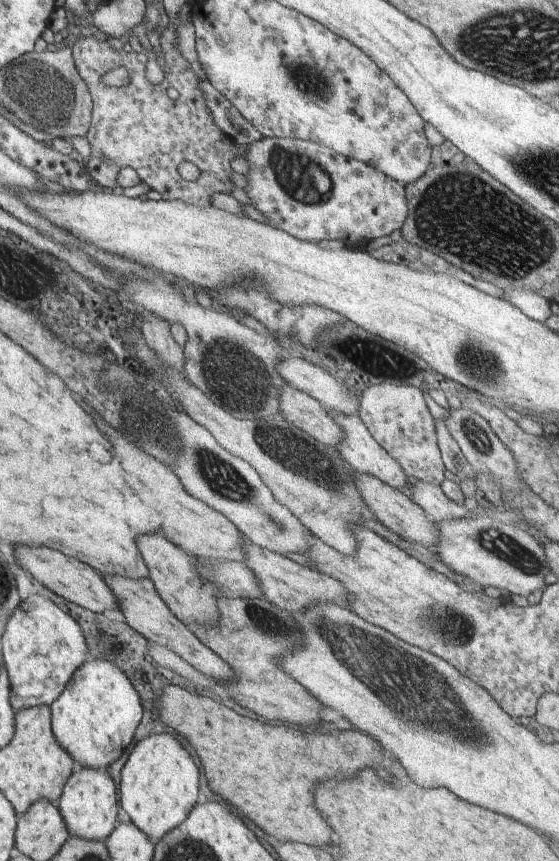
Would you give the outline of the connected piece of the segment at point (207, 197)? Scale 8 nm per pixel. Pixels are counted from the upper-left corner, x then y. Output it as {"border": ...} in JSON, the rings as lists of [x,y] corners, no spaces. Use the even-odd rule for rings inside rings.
{"border":[[[190,3],[184,4],[178,12],[178,21],[169,19],[170,25],[164,29],[160,37],[162,53],[167,61],[167,71],[163,82],[153,85],[146,79],[144,71],[148,62],[146,52],[114,52],[106,42],[96,40],[94,36],[81,37],[72,48],[73,59],[78,74],[84,79],[89,87],[89,93],[93,100],[93,111],[91,112],[91,125],[87,132],[88,142],[91,144],[91,155],[86,164],[86,170],[92,179],[98,184],[108,188],[116,188],[117,176],[121,168],[133,168],[139,174],[142,181],[156,192],[160,192],[164,200],[181,200],[193,205],[208,205],[214,193],[228,193],[234,188],[230,178],[233,170],[230,162],[237,156],[234,140],[217,128],[211,112],[208,110],[202,88],[199,85],[195,72],[187,64],[187,60],[177,50],[176,25],[181,22],[191,22],[192,7]],[[124,67],[129,70],[131,81],[124,88],[110,88],[102,82],[102,76],[110,70]],[[102,157],[112,161],[112,164],[102,162]],[[189,160],[200,169],[197,180],[187,182],[180,176],[180,164]]]}

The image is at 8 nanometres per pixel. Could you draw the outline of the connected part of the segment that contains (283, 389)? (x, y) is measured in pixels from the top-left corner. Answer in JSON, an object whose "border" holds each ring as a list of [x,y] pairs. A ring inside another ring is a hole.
{"border":[[[284,382],[278,390],[279,416],[286,419],[290,424],[303,430],[308,436],[315,438],[322,444],[335,447],[343,437],[343,430],[339,424],[328,414],[326,407],[322,406],[309,394],[295,389],[292,385]]]}

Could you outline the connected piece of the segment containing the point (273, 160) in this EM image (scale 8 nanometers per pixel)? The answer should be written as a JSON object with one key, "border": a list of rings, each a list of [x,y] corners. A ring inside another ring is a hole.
{"border":[[[263,137],[259,141],[254,141],[250,149],[247,150],[247,161],[249,162],[249,171],[245,174],[248,181],[248,186],[244,189],[247,192],[247,197],[251,200],[251,204],[258,212],[262,213],[264,217],[264,223],[271,224],[272,226],[287,232],[294,238],[301,241],[308,241],[318,243],[320,241],[343,241],[343,242],[366,242],[366,240],[376,240],[376,238],[382,238],[382,236],[388,236],[396,230],[401,230],[404,220],[408,216],[408,204],[406,204],[405,185],[397,180],[394,180],[391,176],[385,175],[380,169],[377,169],[370,163],[359,161],[341,154],[336,151],[331,151],[328,147],[321,144],[305,141],[299,138],[266,138]]]}

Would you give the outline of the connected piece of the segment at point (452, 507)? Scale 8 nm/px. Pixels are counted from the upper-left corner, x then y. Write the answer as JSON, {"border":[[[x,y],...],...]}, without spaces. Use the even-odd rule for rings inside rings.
{"border":[[[411,481],[410,498],[427,514],[439,523],[440,520],[459,519],[464,515],[474,515],[463,505],[456,504],[444,495],[442,488],[424,481]]]}

